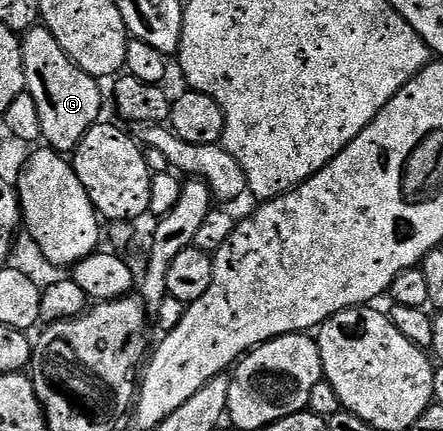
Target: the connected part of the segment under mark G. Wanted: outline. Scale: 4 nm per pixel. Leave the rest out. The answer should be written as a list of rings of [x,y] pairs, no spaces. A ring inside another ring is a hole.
[[[39,25],[25,36],[24,54],[27,72],[38,78],[29,84],[28,91],[40,109],[45,142],[59,153],[76,150],[106,111],[103,84],[76,66],[45,26]]]

